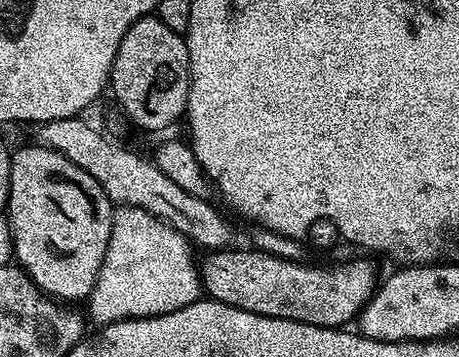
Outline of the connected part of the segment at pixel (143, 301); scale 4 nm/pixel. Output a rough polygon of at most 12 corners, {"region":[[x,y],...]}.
{"region":[[138,207],[113,213],[87,300],[97,325],[202,298],[194,244]]}

